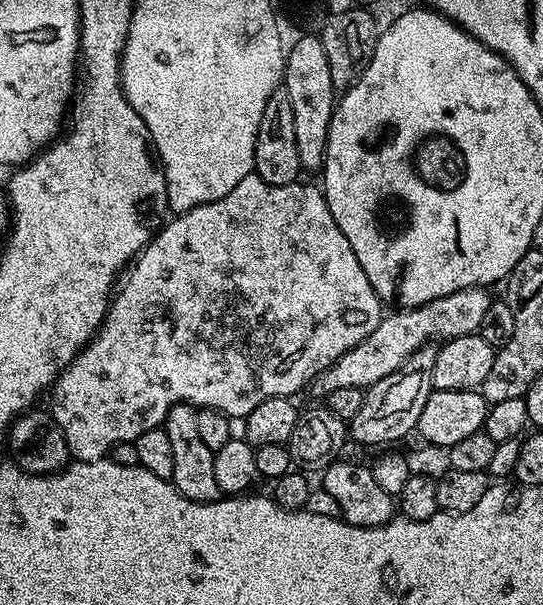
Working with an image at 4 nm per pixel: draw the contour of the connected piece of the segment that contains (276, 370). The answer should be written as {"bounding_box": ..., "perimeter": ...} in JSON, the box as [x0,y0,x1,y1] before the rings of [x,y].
{"bounding_box":[51,172,383,460],"perimeter":[[[251,172],[239,179],[239,183],[235,183],[235,187],[231,187],[231,191],[223,195],[223,199],[215,199],[215,203],[203,203],[199,207],[191,207],[186,213],[170,216],[157,230],[149,244],[132,262],[128,270],[129,278],[127,273],[120,282],[115,296],[109,302],[105,322],[97,330],[93,340],[77,354],[77,358],[63,370],[51,386],[52,419],[59,431],[63,431],[65,445],[76,460],[102,460],[121,441],[134,441],[136,437],[143,435],[143,431],[164,426],[169,409],[182,403],[202,409],[218,409],[230,419],[244,419],[248,413],[255,411],[255,407],[259,407],[259,403],[263,403],[263,399],[292,398],[293,393],[299,392],[304,385],[306,388],[313,378],[319,376],[327,367],[331,367],[331,363],[335,363],[347,351],[367,339],[371,331],[375,331],[383,316],[381,298],[375,295],[363,267],[359,267],[359,259],[355,259],[355,251],[351,251],[347,235],[343,235],[335,219],[331,219],[331,211],[325,202],[324,193],[316,184],[301,184],[263,183],[263,179],[259,179],[256,172]]]}

